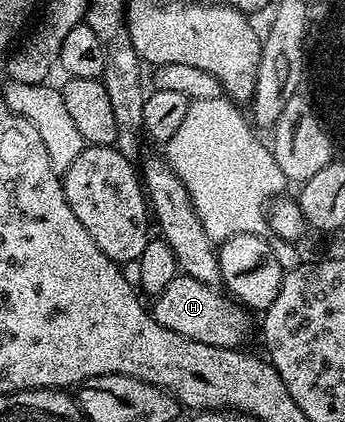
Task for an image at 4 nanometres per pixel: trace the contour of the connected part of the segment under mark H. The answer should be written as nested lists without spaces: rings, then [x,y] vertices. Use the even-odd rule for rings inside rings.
[[[177,274],[154,303],[154,318],[173,332],[197,343],[228,350],[240,349],[253,330],[252,313],[217,288],[189,275]]]

